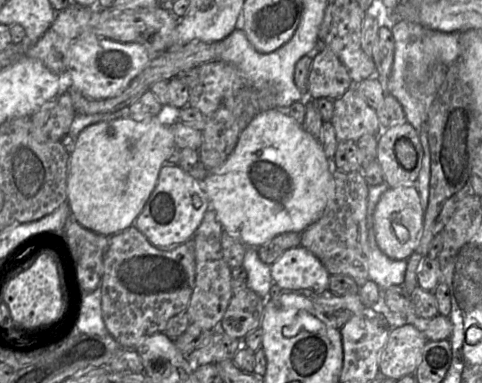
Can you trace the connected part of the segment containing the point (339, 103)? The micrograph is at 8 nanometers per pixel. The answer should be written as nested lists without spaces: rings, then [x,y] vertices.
[[[354,85],[334,100],[331,123],[335,128],[338,143],[357,142],[366,134],[379,136],[383,130],[377,111],[366,103]]]

